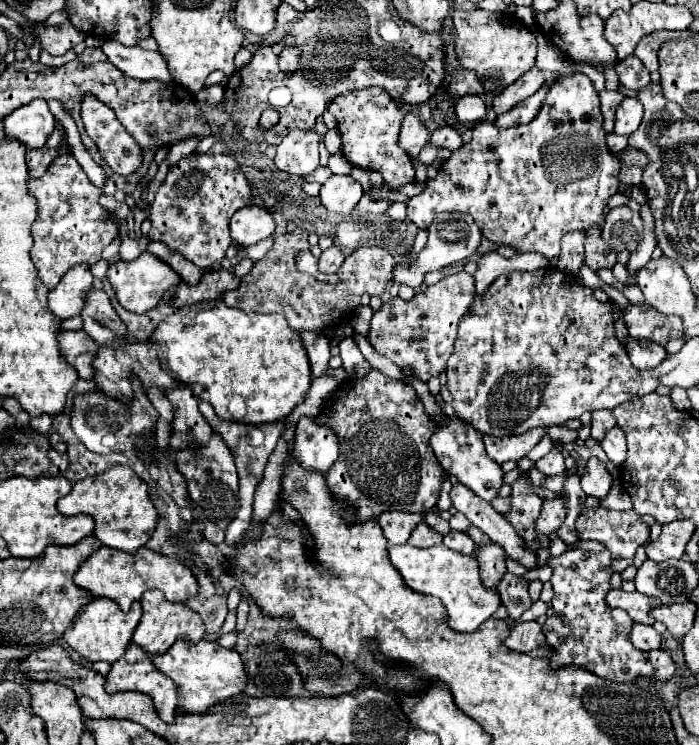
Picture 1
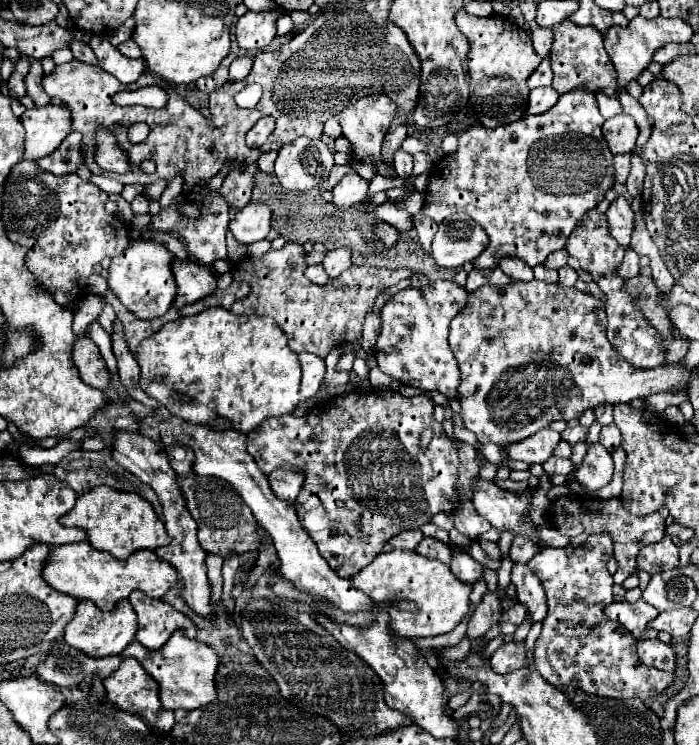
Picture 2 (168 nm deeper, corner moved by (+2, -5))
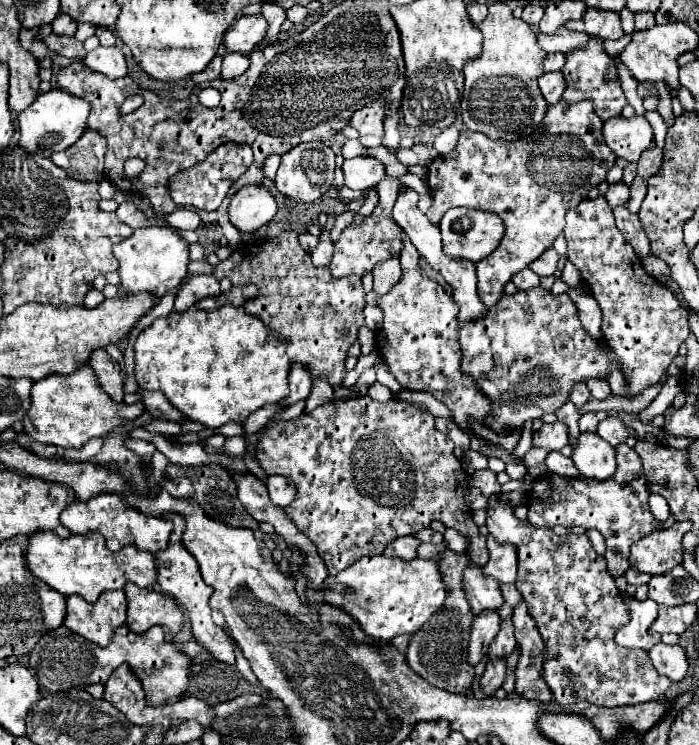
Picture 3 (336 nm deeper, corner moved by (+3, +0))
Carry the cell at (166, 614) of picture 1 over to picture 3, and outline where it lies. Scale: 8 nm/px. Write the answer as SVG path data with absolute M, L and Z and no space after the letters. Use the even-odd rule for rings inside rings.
M127 583L127 627L135 633L145 633L155 625L167 625L175 635L183 625L183 611L179 605L153 589L141 589L135 583Z

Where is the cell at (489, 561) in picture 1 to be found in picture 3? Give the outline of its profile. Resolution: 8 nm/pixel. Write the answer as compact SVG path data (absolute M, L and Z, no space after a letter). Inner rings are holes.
M485 609L479 615L475 615L471 625L471 637L469 637L469 663L477 665L487 651L487 645L493 641L501 625L499 613L493 609Z

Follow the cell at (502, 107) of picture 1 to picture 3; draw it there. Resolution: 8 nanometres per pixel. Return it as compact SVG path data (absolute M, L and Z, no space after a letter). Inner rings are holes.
M549 53L543 59L543 71L559 71L563 67L563 53Z

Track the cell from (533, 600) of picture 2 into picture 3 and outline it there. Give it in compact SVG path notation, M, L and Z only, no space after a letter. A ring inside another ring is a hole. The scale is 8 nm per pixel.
M527 601L521 603L513 611L513 625L515 625L515 639L521 647L521 657L515 669L515 691L525 695L525 699L537 699L541 703L549 703L553 699L547 683L543 681L543 651L545 643L535 627L533 617L527 611Z

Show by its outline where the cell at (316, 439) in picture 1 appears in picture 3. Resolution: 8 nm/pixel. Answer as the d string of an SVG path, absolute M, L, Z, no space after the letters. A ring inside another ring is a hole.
M271 475L267 477L267 489L271 495L271 501L279 507L287 507L291 499L295 497L295 485L285 475Z

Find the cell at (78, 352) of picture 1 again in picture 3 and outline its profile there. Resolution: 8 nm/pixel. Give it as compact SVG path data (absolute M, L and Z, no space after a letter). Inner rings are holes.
M95 349L89 357L89 367L97 375L99 387L117 403L123 401L123 377L119 371L119 365L103 351Z

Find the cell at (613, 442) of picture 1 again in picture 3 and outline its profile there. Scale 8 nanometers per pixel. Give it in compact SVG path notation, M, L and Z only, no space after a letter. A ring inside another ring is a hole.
M609 415L607 419L603 419L603 421L599 423L597 435L599 435L601 439L605 439L607 443L611 443L613 447L617 447L619 443L625 443L625 439L629 437L623 421L617 419L617 417L613 417L613 415Z

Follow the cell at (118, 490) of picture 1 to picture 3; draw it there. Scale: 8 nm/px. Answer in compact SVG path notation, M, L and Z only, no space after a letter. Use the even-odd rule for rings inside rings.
M103 493L97 497L91 497L87 503L71 503L63 513L61 513L61 525L67 527L71 533L101 533L107 541L107 547L111 551L119 551L125 545L137 545L143 551L159 551L163 547L167 547L169 543L169 535L173 531L173 525L161 517L147 517L145 513L137 511L135 507L127 505L127 501L119 495L111 495L111 493Z

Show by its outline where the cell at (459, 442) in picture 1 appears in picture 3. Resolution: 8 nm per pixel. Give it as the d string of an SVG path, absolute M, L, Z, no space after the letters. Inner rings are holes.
M503 491L495 493L487 501L487 529L499 543L515 543L519 555L519 575L517 589L523 599L527 599L531 617L535 619L539 633L549 649L549 657L545 657L549 665L549 673L543 673L555 701L559 705L571 705L577 701L585 701L591 705L603 707L621 707L621 705L637 705L647 701L657 701L669 685L671 679L659 675L645 651L619 647L613 639L615 631L627 623L627 607L623 607L621 595L615 587L615 579L607 571L605 557L597 555L587 535L555 535L551 529L535 527L527 519L515 517L515 505L511 501L503 501Z

